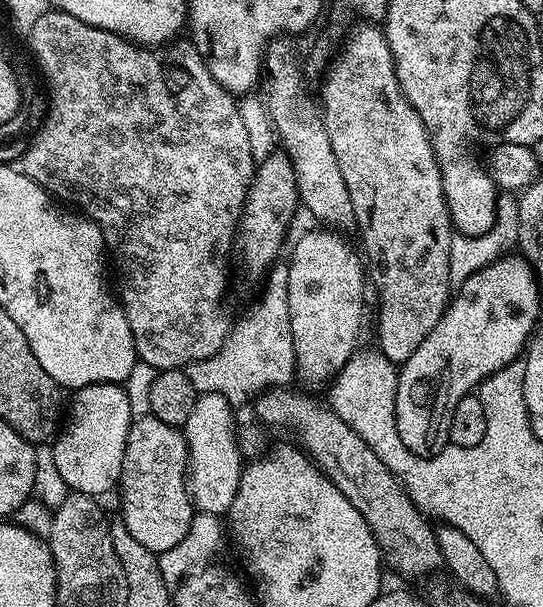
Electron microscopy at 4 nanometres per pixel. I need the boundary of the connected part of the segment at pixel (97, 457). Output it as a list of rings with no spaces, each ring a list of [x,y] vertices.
[[[92,383],[76,388],[72,395],[73,404],[70,407],[68,404],[67,418],[51,443],[53,467],[70,492],[102,497],[118,486],[127,433],[135,416],[120,383]]]

